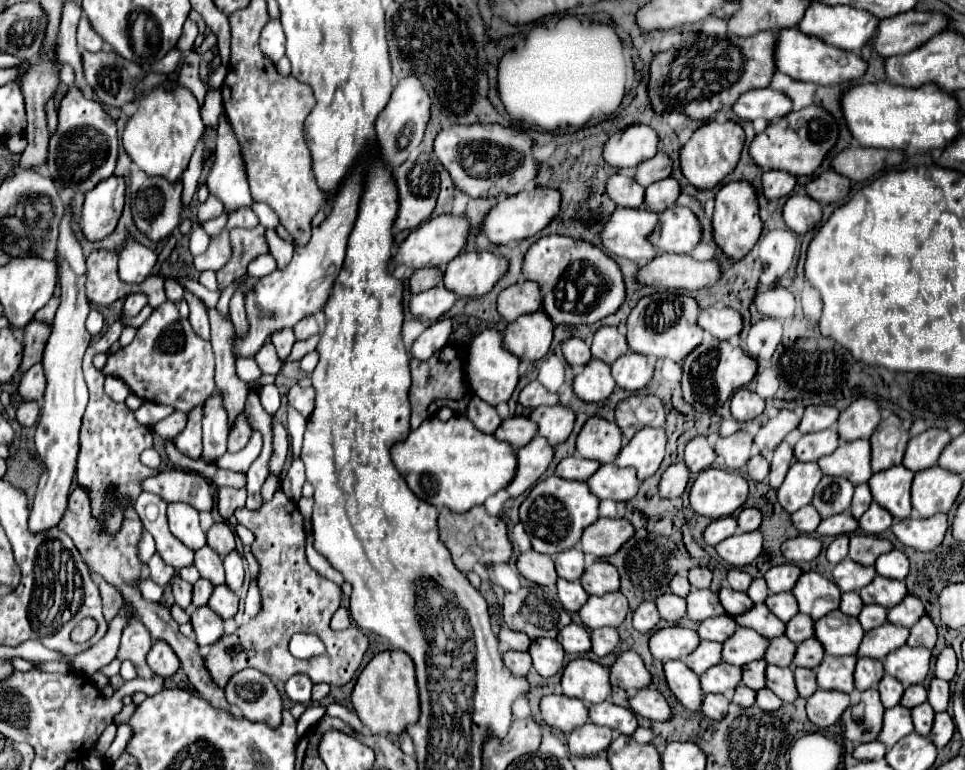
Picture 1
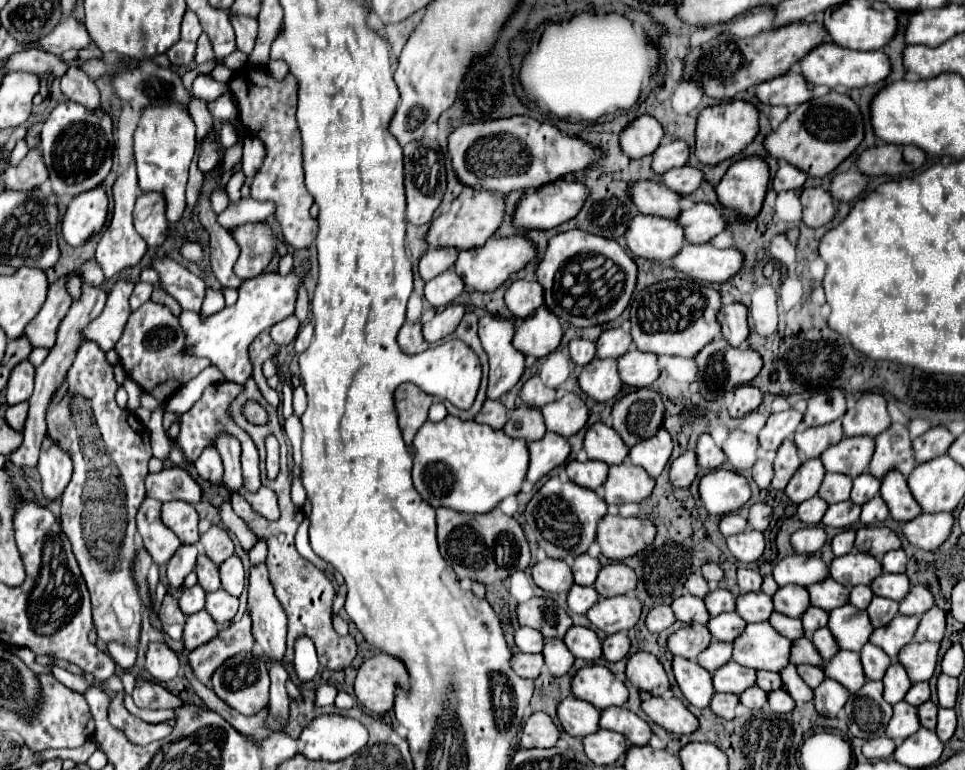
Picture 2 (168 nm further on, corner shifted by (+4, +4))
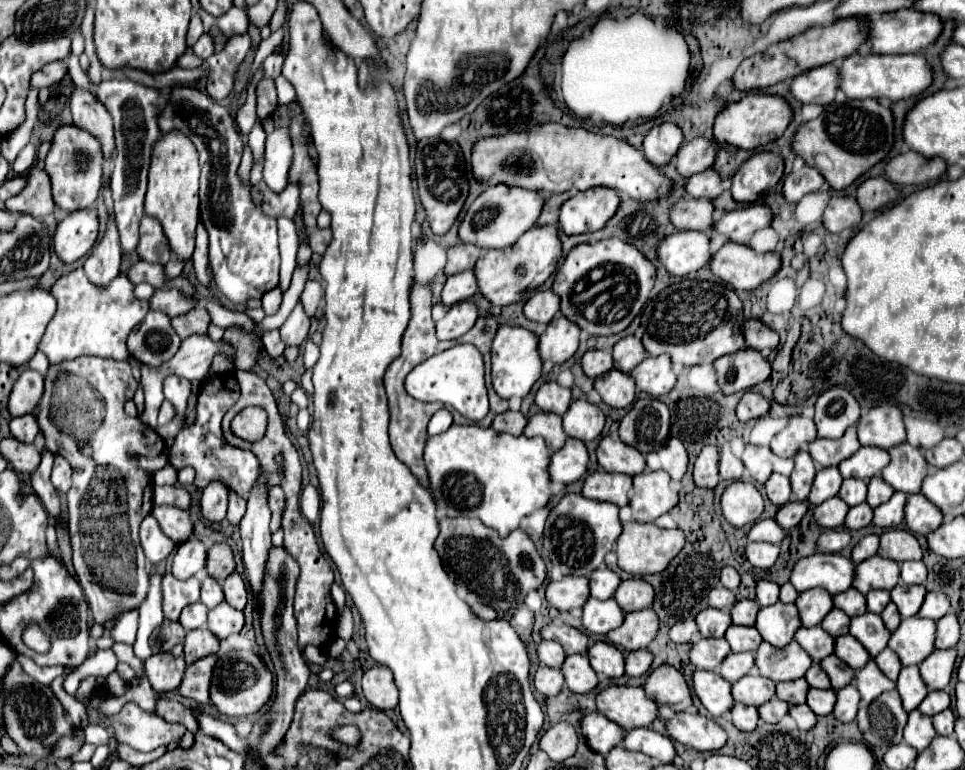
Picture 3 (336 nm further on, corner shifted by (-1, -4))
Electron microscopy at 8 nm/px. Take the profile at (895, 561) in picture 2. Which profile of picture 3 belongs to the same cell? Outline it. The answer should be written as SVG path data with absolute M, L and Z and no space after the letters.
M906 561L900 565L900 579L906 585L924 583L926 581L926 565L922 561Z

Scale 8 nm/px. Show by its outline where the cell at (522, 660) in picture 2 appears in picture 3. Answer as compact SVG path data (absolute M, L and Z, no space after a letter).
M538 667L538 671L534 673L534 687L544 697L558 695L560 689L562 689L562 685L564 685L564 675L562 675L560 669Z

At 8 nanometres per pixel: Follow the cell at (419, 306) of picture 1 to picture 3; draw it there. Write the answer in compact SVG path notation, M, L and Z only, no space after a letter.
M462 271L458 275L448 277L444 289L442 289L442 303L446 307L452 307L460 301L470 299L476 293L476 277L474 271Z

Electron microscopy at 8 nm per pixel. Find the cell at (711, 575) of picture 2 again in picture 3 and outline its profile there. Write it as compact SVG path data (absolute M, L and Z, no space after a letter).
M724 567L722 573L720 573L720 583L730 589L730 591L736 591L736 587L740 585L740 575L736 573L736 569L732 567Z

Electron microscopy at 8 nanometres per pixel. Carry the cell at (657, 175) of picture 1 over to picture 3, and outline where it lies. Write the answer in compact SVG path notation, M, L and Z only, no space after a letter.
M696 137L680 147L678 155L674 157L674 165L678 175L690 177L694 173L706 171L714 163L716 145L704 137Z

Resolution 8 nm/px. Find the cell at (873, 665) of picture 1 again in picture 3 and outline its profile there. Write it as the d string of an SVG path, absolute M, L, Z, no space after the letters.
M884 649L874 661L876 661L878 669L880 669L888 679L892 679L892 681L898 679L898 673L900 673L902 665L900 665L898 655L896 655L892 649Z

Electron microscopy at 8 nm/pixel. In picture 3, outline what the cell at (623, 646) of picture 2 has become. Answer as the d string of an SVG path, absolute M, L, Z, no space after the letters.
M646 649L630 651L630 653L626 653L626 675L628 677L644 675L648 671L650 663L652 663L652 653L648 653Z

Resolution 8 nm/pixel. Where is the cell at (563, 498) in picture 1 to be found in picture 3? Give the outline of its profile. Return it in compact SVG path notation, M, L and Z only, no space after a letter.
M566 493L548 513L546 529L544 529L544 553L548 555L550 563L556 565L564 575L590 575L604 563L604 555L612 551L614 541L622 533L622 525L618 519L618 507L614 503L590 501L578 493Z

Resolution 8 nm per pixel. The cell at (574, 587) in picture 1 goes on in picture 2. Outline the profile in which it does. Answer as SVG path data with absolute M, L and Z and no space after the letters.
M573 585L573 589L569 591L569 597L567 597L569 609L577 615L587 615L587 611L597 601L599 601L599 593L595 591L595 587L581 587L581 585Z

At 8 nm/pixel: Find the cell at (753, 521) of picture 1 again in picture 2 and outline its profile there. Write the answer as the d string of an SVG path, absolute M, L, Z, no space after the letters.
M755 503L751 509L749 509L749 525L757 531L765 531L771 523L771 515L773 515L773 507L767 505L767 503Z

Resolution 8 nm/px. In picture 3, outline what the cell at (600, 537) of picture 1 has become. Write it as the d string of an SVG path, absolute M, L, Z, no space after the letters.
M624 523L622 535L616 543L616 555L618 555L618 567L634 577L644 577L652 573L660 573L666 569L670 559L678 555L678 551L684 545L684 533L680 529L660 529L654 523Z

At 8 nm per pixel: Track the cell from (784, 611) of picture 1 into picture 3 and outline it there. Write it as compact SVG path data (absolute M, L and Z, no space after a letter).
M818 587L818 589L808 589L800 593L796 599L796 607L802 619L802 625L814 627L814 625L820 625L820 621L834 605L832 605L832 595L826 589Z

